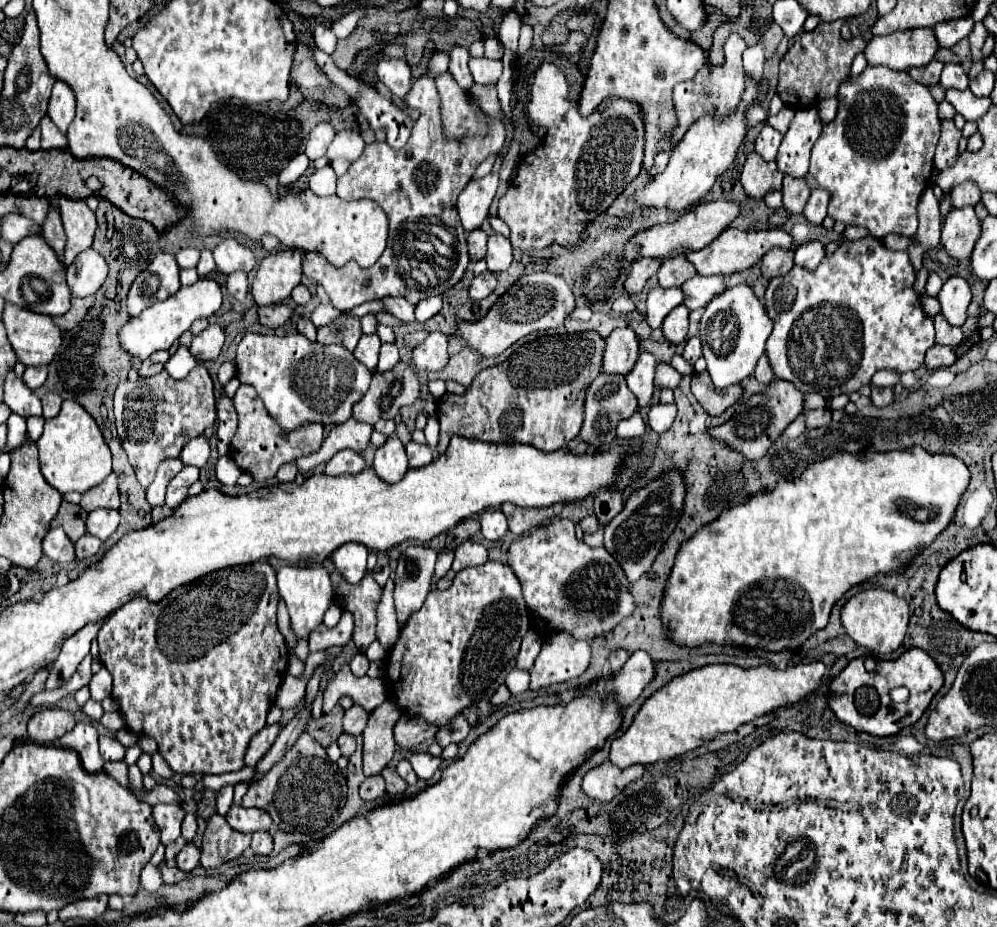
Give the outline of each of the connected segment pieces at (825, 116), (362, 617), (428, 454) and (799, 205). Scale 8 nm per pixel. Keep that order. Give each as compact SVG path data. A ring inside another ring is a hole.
M835 96L819 102L819 120L821 120L823 124L831 122L831 120L835 118L835 112L837 112L837 98L835 98Z
M365 576L359 584L341 582L337 596L341 604L355 616L353 642L363 652L375 640L377 626L377 604L381 600L381 586L373 580L373 576Z
M409 442L405 446L407 450L407 458L409 458L409 468L421 468L421 466L427 466L433 462L433 450L429 446L423 446L423 444L417 444L417 442Z
M785 176L783 178L783 208L789 216L797 216L803 212L807 198L811 194L811 190L807 188L807 182L803 178L791 178Z

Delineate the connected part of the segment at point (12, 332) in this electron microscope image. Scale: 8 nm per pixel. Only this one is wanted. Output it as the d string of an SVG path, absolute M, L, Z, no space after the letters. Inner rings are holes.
M5 304L3 324L17 358L25 366L51 364L63 338L63 332L53 324L51 316Z

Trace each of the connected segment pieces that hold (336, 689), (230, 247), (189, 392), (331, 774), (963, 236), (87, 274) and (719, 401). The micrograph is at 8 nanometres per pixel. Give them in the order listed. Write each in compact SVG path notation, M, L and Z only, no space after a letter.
M343 666L327 684L323 692L323 714L329 714L343 696L349 696L357 706L363 706L363 710L367 712L381 706L385 702L383 698L387 698L381 678L357 678L347 666Z
M235 238L221 240L217 244L217 248L213 250L213 258L215 258L219 272L223 272L223 274L231 274L235 270L249 272L255 266L253 252L249 248L245 248L243 244L239 244Z
M203 364L183 380L173 380L165 370L147 380L125 380L115 390L115 420L123 450L127 452L141 486L147 488L155 480L163 460L177 458L189 440L201 436L205 428L215 424L217 400L213 380Z
M305 732L287 752L283 762L273 766L259 782L243 796L243 808L261 808L271 814L275 826L283 832L307 834L321 840L333 832L333 820L341 814L347 802L347 782L339 770L331 766L327 752Z
M971 206L953 208L941 230L941 246L953 260L967 260L981 234L981 222Z
M93 248L83 250L67 268L67 286L73 296L93 296L107 278L107 264Z
M707 372L693 374L691 392L693 392L693 396L697 398L697 402L705 408L705 412L707 412L709 416L719 416L719 414L723 414L723 412L725 412L729 406L733 406L733 404L741 398L741 394L743 394L743 390L741 390L739 384L729 386L729 388L723 388L723 390L715 388L715 386L711 384L711 378L709 378Z

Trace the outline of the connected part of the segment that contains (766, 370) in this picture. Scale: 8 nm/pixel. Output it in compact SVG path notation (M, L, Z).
M761 356L761 358L759 358L753 376L757 378L757 382L761 382L761 384L765 384L765 386L769 386L769 384L775 380L775 374L773 374L773 370L771 370L771 366L769 366L769 358L767 358L767 356Z

